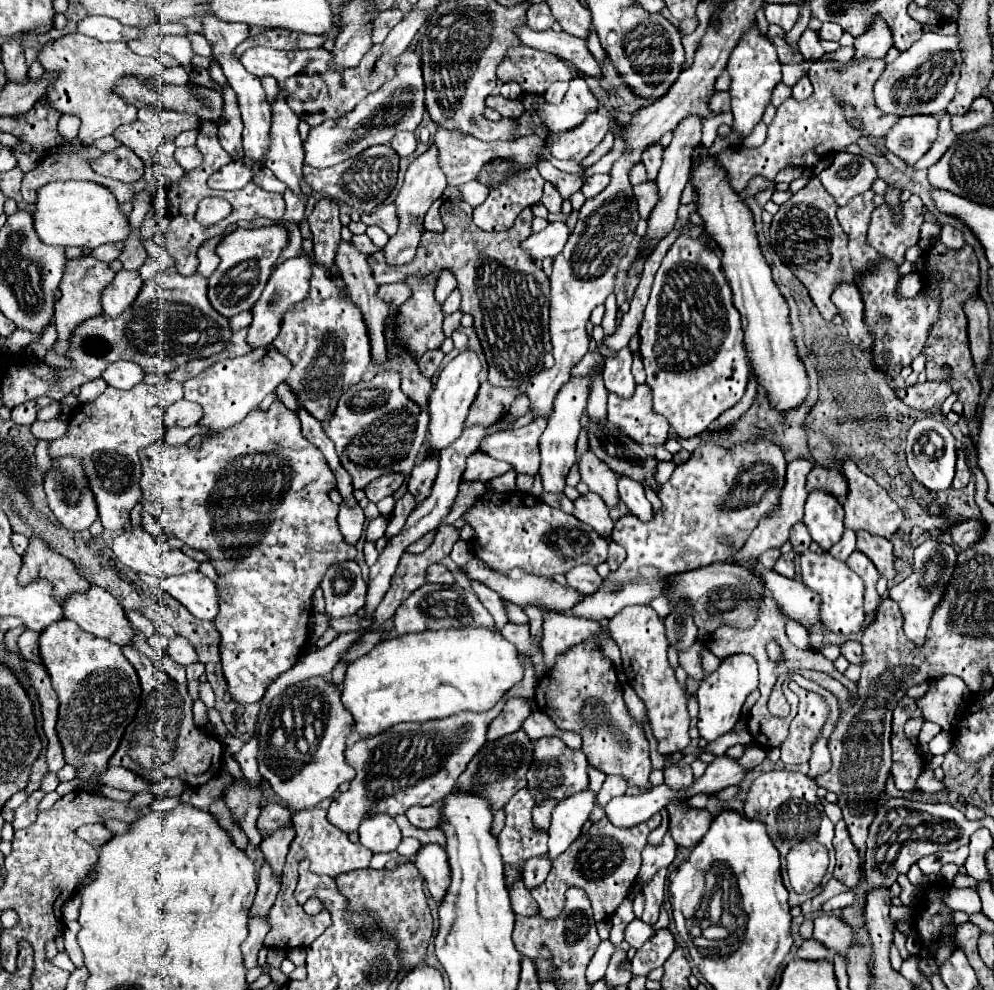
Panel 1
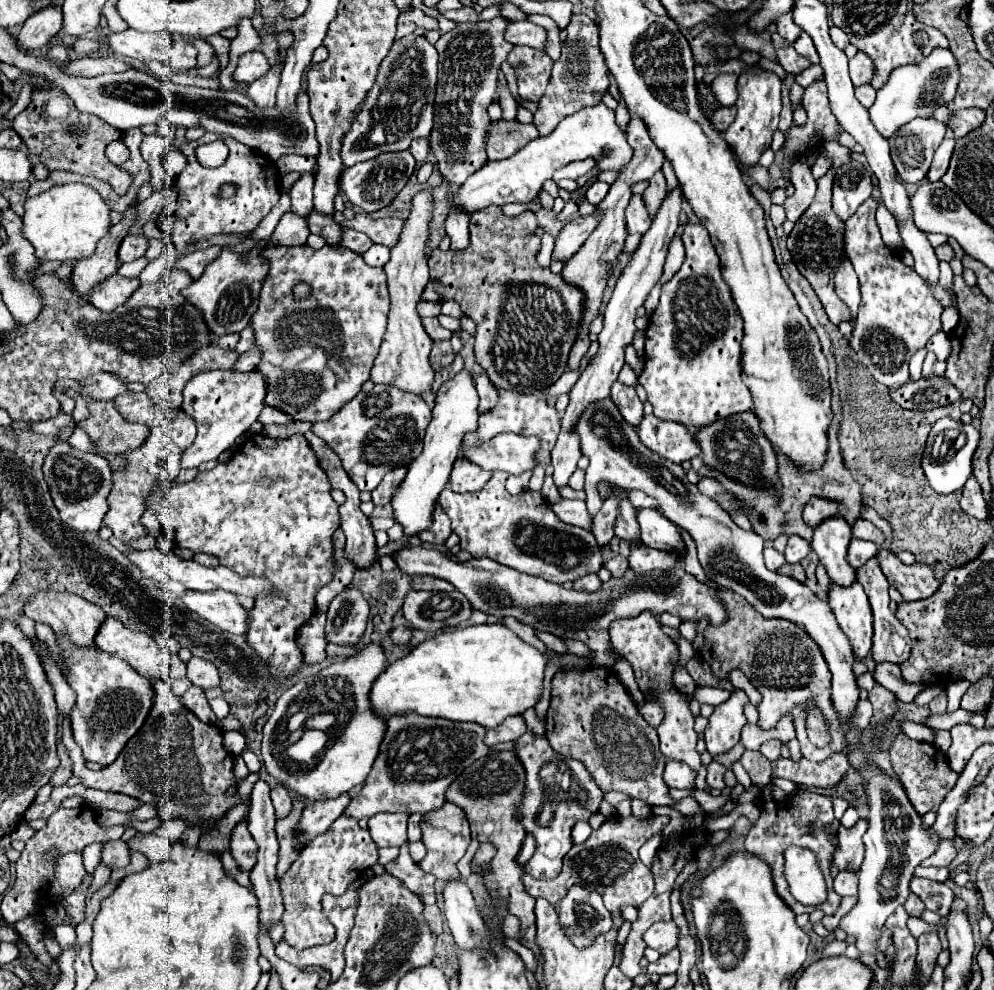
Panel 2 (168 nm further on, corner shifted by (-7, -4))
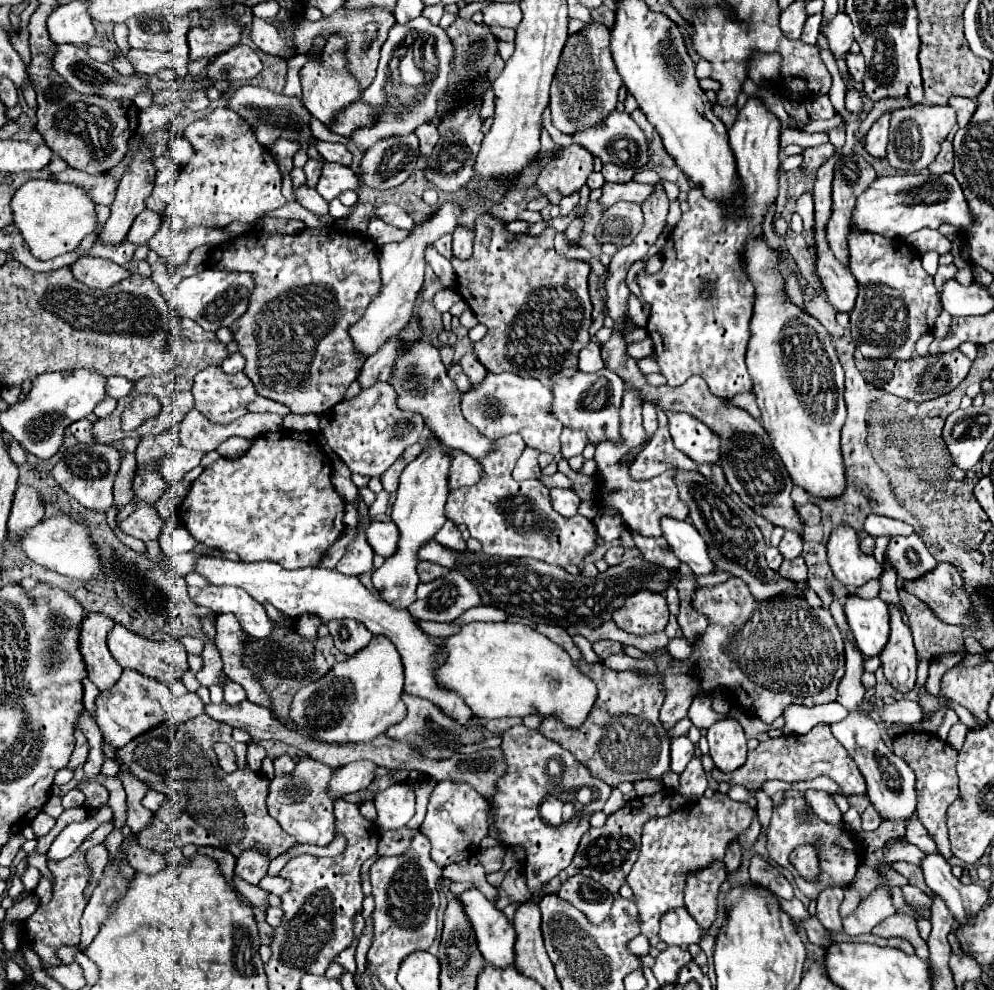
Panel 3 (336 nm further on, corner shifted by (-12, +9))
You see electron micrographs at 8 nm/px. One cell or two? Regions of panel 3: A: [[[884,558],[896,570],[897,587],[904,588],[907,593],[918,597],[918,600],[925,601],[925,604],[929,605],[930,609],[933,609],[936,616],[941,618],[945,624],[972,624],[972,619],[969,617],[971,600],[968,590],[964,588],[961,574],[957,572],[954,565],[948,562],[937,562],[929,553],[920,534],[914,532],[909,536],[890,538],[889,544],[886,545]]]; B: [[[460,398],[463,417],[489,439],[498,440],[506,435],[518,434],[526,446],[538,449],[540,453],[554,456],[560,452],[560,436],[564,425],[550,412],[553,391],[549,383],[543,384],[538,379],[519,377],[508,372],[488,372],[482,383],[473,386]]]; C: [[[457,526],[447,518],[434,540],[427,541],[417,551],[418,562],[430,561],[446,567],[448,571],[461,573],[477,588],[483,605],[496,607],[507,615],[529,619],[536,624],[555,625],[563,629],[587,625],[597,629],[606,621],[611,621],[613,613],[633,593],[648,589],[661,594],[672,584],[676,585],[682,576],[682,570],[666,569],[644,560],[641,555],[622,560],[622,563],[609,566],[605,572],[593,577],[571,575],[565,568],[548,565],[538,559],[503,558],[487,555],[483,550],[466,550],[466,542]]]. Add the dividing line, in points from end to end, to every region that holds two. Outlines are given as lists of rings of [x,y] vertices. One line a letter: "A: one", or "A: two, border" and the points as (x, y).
A: two, border (938, 562), (930, 571), (915, 579), (909, 579), (903, 585), (904, 587)
B: one
C: two, border (433, 540), (448, 548), (458, 551), (465, 550)

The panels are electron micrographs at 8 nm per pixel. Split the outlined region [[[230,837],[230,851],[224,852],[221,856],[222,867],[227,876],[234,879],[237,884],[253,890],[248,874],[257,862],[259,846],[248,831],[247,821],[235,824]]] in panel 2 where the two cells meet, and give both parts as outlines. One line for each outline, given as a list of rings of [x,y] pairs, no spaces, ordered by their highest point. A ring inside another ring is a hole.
[[[240,821],[239,824],[235,824],[230,837],[229,847],[232,857],[234,857],[238,868],[243,873],[249,874],[257,862],[259,846],[256,845],[254,838],[248,831],[247,821]]]
[[[231,851],[224,852],[221,856],[221,861],[227,876],[234,879],[240,886],[244,886],[244,888],[248,888],[248,890],[253,890],[253,884],[251,884],[249,875],[243,873],[243,871],[238,868]]]

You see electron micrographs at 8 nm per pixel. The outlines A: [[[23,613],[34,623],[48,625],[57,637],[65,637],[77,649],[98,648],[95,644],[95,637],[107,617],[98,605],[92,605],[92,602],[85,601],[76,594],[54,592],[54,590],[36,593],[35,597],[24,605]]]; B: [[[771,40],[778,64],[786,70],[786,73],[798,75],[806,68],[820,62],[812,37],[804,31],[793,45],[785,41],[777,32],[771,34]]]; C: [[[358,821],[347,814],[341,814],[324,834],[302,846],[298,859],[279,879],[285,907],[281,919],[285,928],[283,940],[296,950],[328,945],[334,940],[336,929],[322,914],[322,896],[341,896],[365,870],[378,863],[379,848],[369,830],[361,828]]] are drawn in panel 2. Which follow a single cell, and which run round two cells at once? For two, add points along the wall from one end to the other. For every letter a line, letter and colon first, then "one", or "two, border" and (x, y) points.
A: one
B: two, border (793, 44), (794, 49), (812, 64)
C: one

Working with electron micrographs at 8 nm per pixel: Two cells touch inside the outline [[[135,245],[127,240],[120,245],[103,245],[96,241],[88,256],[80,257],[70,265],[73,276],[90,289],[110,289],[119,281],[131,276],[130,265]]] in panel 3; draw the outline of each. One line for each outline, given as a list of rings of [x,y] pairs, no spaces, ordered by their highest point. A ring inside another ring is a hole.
[[[127,240],[120,243],[120,245],[103,245],[96,241],[91,250],[89,250],[89,254],[91,256],[109,258],[117,264],[127,266],[132,262],[135,249],[136,246],[128,243]]]
[[[88,256],[80,257],[70,265],[73,276],[90,289],[110,289],[119,281],[131,276],[132,270],[117,264],[109,258]]]

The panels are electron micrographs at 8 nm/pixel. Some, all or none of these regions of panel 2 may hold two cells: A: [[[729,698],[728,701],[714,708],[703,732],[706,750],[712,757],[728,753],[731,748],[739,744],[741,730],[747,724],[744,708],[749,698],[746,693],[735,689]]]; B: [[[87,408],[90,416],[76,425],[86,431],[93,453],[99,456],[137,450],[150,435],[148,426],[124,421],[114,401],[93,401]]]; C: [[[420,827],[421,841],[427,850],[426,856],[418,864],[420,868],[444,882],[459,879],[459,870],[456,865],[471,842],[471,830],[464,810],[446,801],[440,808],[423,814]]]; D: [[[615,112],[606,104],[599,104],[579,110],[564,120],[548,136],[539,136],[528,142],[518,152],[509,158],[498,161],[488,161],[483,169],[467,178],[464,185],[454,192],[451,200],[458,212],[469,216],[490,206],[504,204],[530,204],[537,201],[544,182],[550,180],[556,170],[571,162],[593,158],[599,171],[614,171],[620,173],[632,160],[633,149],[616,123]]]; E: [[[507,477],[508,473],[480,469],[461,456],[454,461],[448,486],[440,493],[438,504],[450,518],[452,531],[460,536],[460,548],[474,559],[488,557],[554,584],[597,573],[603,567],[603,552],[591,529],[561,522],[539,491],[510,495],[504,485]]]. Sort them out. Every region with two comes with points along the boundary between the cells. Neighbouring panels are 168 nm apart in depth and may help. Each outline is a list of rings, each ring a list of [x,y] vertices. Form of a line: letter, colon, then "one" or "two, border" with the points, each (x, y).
A: one
B: one
C: one
D: one
E: two, border (492, 473), (483, 487), (476, 492), (455, 492), (447, 486)

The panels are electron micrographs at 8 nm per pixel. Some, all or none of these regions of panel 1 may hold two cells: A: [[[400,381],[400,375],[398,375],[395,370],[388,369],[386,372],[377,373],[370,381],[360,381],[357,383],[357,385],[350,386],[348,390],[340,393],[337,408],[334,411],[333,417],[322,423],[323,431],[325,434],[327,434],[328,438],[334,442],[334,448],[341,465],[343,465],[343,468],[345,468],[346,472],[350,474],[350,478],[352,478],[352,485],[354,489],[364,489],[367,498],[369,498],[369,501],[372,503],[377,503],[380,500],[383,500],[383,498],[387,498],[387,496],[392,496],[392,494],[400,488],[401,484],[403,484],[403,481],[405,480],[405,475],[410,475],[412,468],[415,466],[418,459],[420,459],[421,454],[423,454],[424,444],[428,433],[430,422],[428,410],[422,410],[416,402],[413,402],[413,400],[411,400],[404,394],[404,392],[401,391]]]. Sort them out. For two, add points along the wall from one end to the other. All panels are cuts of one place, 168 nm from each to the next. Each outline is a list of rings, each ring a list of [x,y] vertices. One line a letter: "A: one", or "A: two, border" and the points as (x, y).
A: two, border (404, 475), (400, 472), (383, 474), (373, 479), (364, 489)

